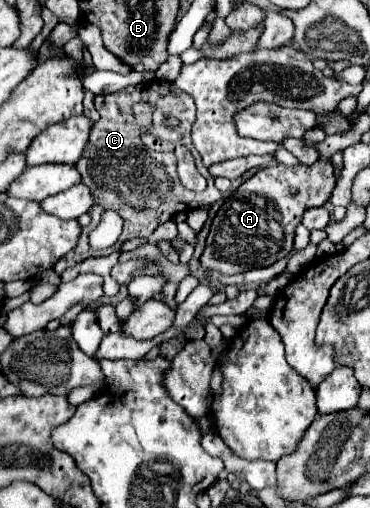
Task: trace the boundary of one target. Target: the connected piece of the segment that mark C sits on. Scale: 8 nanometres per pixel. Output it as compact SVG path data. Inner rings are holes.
M159 80L159 82L143 84L139 88L125 88L125 90L113 92L113 94L95 96L95 108L101 114L101 120L91 130L91 140L87 142L83 156L75 164L77 172L81 174L81 184L85 184L91 190L91 194L95 196L95 204L91 206L91 212L89 212L91 224L85 226L83 232L79 234L79 244L71 252L67 252L67 256L63 256L63 260L59 260L55 264L53 270L57 274L61 274L65 268L71 268L91 256L109 256L111 252L117 252L121 248L121 244L129 238L151 236L159 224L171 220L177 212L189 212L189 210L199 208L201 204L213 204L221 196L221 192L213 186L213 182L209 182L205 192L191 192L191 190L183 188L177 178L177 162L175 162L173 154L153 152L141 144L141 138L139 138L141 126L137 126L133 122L133 112L131 112L135 102L171 102L169 106L179 106L179 120L183 120L185 132L189 134L189 130L191 130L195 102L189 94L175 88L175 84L171 84L171 82ZM107 208L117 210L125 218L123 234L111 248L93 250L87 244L87 236L99 224L101 212Z

